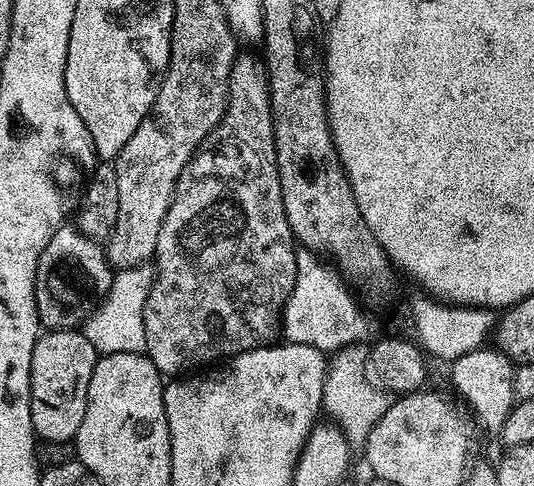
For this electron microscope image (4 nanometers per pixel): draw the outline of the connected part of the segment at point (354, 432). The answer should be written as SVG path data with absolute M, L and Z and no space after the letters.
M352 345L341 348L327 363L323 382L321 407L337 427L341 428L349 443L354 446L363 445L376 418L374 413L381 411L384 402L378 398L379 393L368 382L365 376L366 350L363 345Z

